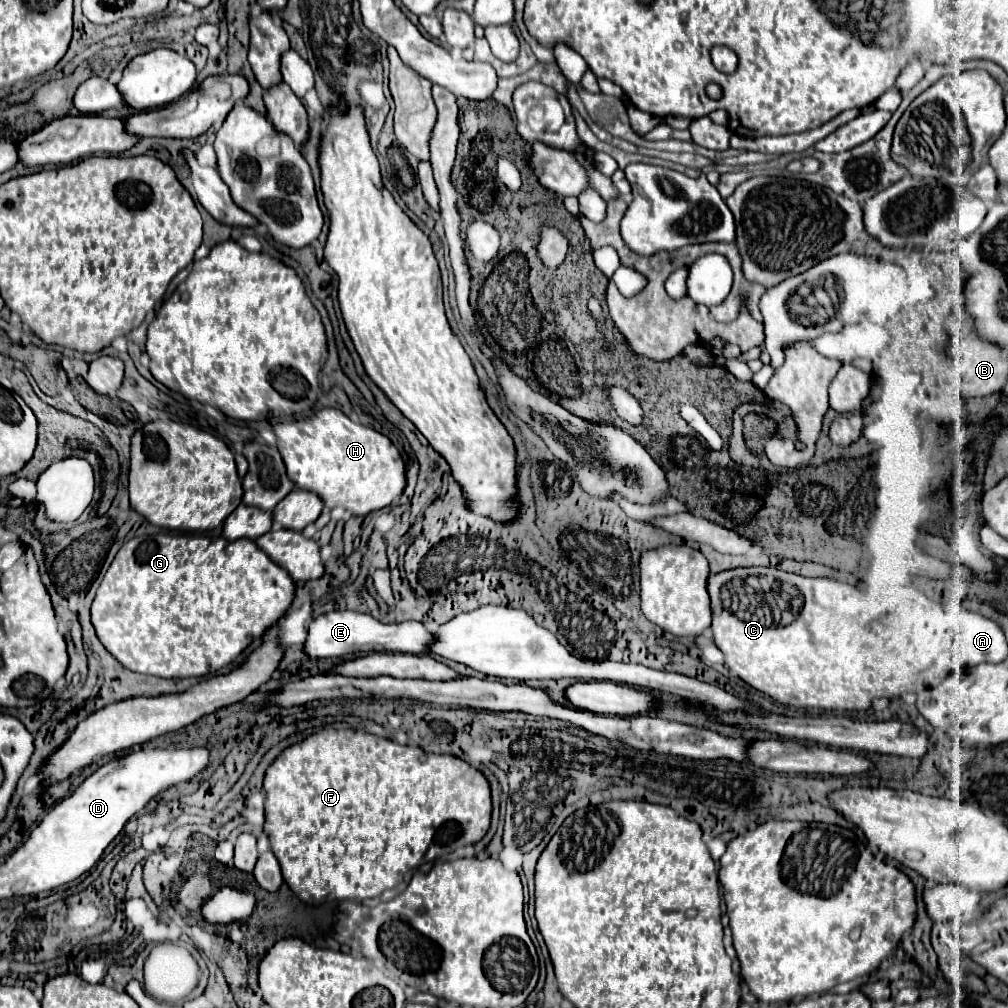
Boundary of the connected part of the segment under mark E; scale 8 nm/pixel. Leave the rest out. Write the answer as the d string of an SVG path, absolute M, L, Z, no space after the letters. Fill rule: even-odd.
M333 610L317 616L309 628L303 642L303 652L309 658L339 658L355 652L407 652L407 654L427 654L427 642L431 642L431 632L419 622L399 622L383 624L369 614L355 610Z

